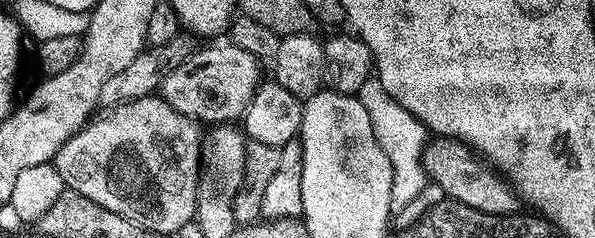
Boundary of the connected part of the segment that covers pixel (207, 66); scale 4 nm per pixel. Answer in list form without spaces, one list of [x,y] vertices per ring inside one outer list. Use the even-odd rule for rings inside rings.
[[[222,41],[203,45],[206,46],[203,50],[195,49],[185,62],[180,64],[180,68],[172,68],[172,72],[168,72],[168,76],[162,81],[160,96],[174,110],[200,122],[210,122],[209,124],[230,124],[245,115],[264,74],[258,67],[261,66],[259,59],[254,58],[252,52],[236,48],[232,41]]]

